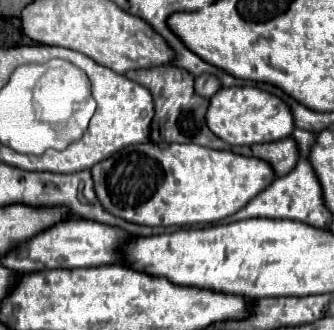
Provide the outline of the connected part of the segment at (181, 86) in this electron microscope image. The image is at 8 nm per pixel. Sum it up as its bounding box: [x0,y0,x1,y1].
[126,65,226,149]

